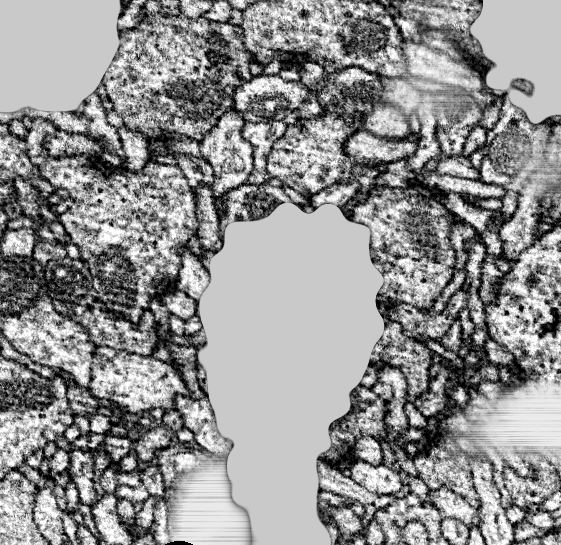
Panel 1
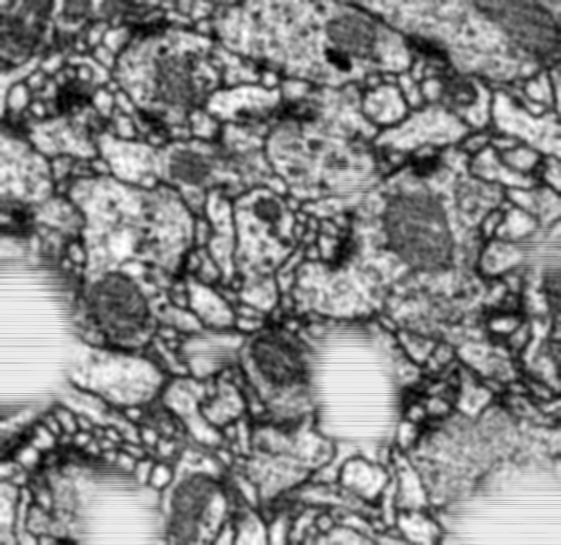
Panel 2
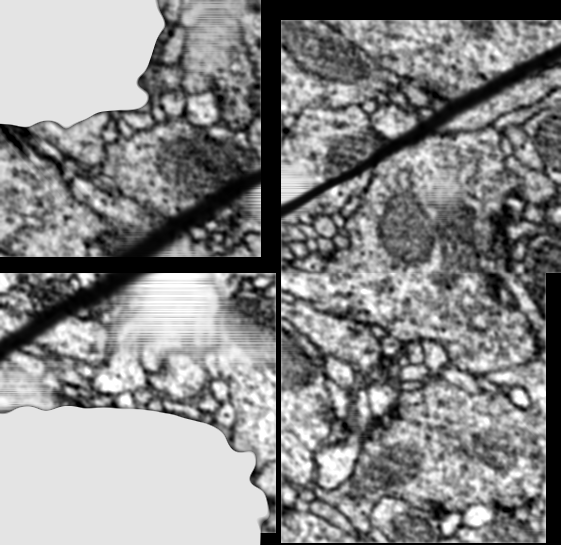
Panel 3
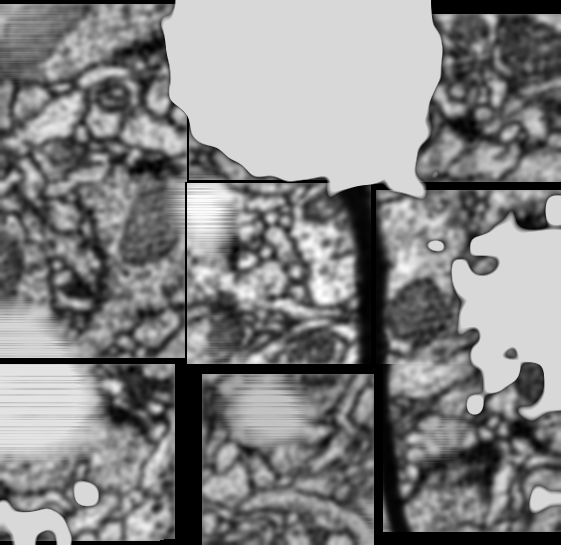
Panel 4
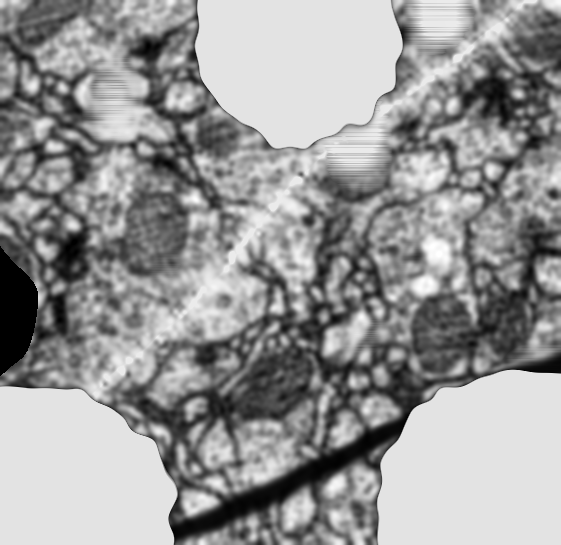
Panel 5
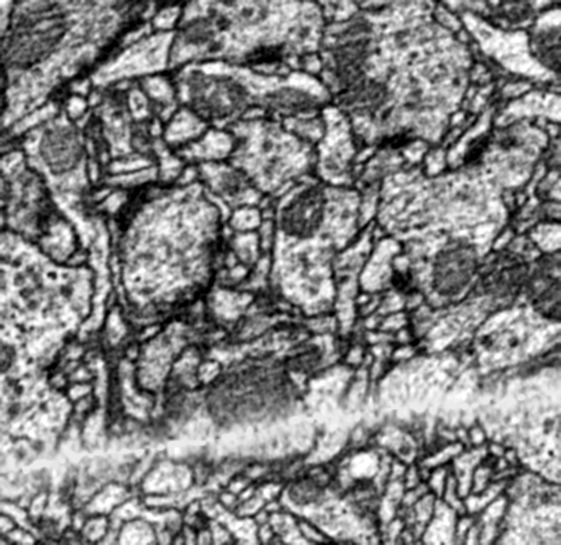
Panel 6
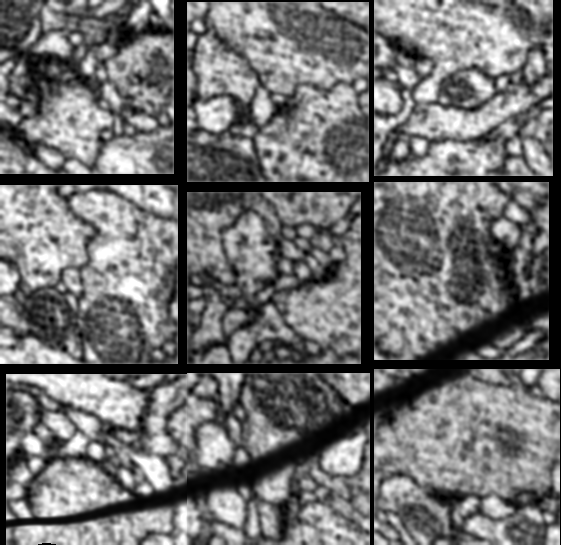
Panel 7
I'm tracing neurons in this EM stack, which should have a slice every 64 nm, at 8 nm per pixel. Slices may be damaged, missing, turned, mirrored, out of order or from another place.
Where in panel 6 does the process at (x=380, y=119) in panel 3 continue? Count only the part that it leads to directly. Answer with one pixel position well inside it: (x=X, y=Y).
(x=184, y=126)

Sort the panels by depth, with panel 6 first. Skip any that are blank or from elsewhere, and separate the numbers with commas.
6, 1, 4, 2, 5, 7, 3

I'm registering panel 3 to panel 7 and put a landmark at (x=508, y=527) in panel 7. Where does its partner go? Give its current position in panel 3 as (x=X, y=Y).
(x=496, y=531)

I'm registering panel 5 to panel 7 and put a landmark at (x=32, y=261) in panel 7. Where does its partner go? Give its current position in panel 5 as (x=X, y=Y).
(x=520, y=261)

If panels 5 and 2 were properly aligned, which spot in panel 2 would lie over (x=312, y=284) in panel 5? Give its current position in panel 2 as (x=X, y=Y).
(x=245, y=269)

